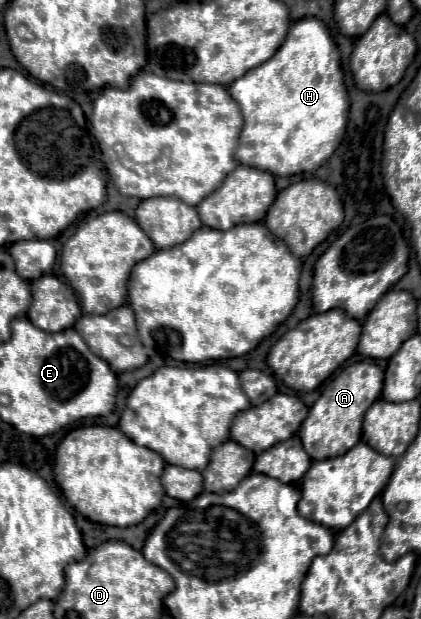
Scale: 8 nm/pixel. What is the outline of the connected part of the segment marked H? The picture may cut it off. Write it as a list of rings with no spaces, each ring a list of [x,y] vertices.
[[[320,18],[296,20],[290,26],[286,40],[278,48],[278,52],[258,68],[252,68],[242,78],[234,80],[228,86],[228,92],[238,102],[244,116],[240,146],[236,150],[236,160],[244,166],[252,166],[276,176],[312,172],[328,162],[346,132],[350,102],[340,68],[340,52]]]

